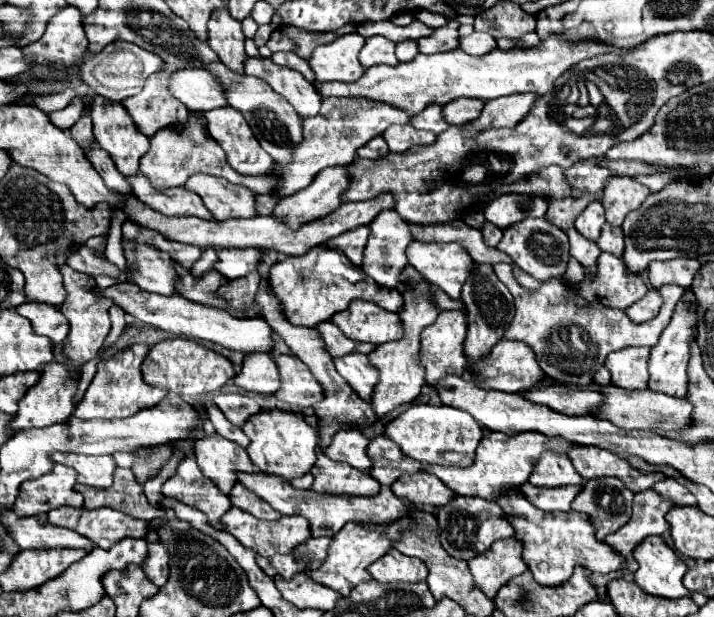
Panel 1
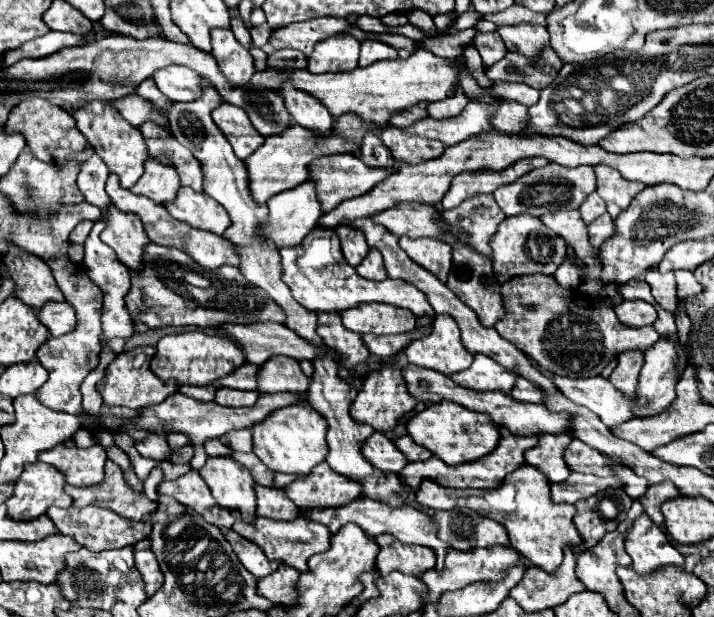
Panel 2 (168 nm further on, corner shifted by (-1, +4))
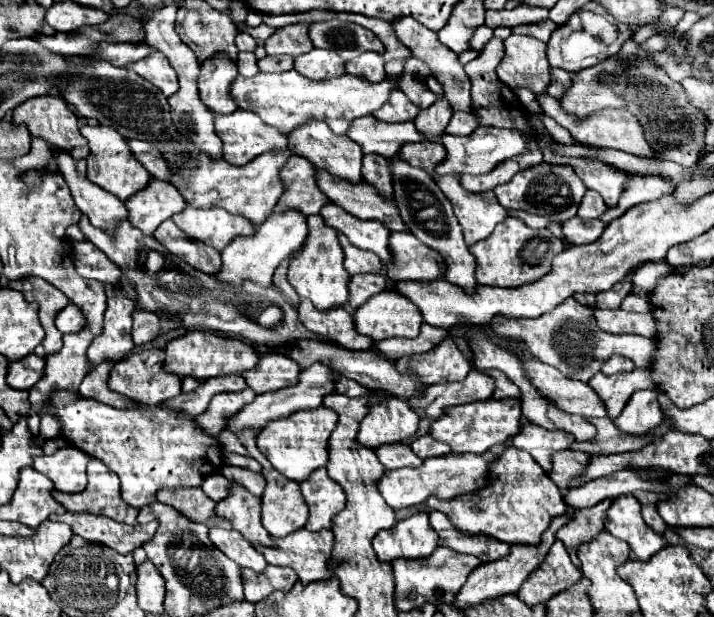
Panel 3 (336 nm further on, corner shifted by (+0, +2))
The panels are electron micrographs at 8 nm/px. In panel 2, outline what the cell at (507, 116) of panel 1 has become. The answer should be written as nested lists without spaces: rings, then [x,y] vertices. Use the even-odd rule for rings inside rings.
[[[470,101],[464,107],[464,113],[460,113],[460,115],[456,115],[452,119],[436,121],[436,119],[428,117],[428,119],[420,121],[420,125],[412,125],[412,129],[400,129],[400,131],[418,133],[420,137],[436,139],[436,141],[444,143],[444,147],[450,147],[450,145],[456,145],[460,141],[466,141],[468,137],[490,131],[492,125],[490,125],[488,117],[498,109],[498,105],[500,103],[484,105],[484,103]]]

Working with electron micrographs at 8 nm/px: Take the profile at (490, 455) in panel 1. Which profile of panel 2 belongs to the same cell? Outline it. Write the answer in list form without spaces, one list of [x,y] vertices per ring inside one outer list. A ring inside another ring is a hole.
[[[508,435],[502,437],[496,445],[496,449],[488,455],[484,455],[482,459],[476,459],[472,463],[460,463],[460,465],[444,465],[444,461],[440,461],[438,457],[430,457],[428,461],[418,461],[418,463],[408,463],[398,475],[402,481],[402,487],[416,493],[416,489],[420,487],[422,479],[430,479],[436,481],[442,487],[454,487],[454,489],[494,489],[498,485],[504,483],[504,477],[508,473],[512,473],[514,469],[518,469],[520,465],[524,465],[524,451],[530,449],[532,445],[536,445],[536,437],[518,437],[518,435]]]

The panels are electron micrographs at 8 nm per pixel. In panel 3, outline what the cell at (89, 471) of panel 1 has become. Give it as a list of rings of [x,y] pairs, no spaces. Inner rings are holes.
[[[65,447],[65,449],[57,449],[53,455],[41,455],[39,459],[35,459],[33,467],[47,475],[53,483],[55,489],[59,491],[67,491],[67,493],[79,493],[83,491],[83,487],[87,487],[87,463],[91,461],[91,457],[85,451],[79,451],[77,447]]]

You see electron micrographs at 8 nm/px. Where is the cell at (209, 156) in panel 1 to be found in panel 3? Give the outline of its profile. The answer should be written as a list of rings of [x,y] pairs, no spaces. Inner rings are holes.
[[[151,179],[145,189],[131,195],[127,201],[127,209],[131,211],[129,223],[139,227],[145,235],[151,235],[159,223],[183,211],[185,199],[171,185],[159,179]]]

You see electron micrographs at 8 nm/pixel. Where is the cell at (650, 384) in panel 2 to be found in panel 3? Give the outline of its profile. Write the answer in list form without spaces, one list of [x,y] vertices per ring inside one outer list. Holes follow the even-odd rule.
[[[639,389],[627,401],[623,413],[615,419],[621,431],[629,435],[645,435],[651,427],[657,427],[663,421],[663,411],[657,401],[657,393],[649,389]]]

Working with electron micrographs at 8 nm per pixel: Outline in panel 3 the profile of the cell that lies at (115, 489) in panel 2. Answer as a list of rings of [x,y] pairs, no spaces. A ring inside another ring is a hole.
[[[91,459],[87,465],[89,483],[79,495],[67,495],[63,491],[53,491],[53,497],[67,511],[85,511],[95,515],[105,515],[121,523],[137,523],[139,509],[123,503],[119,495],[119,477],[99,459]]]

